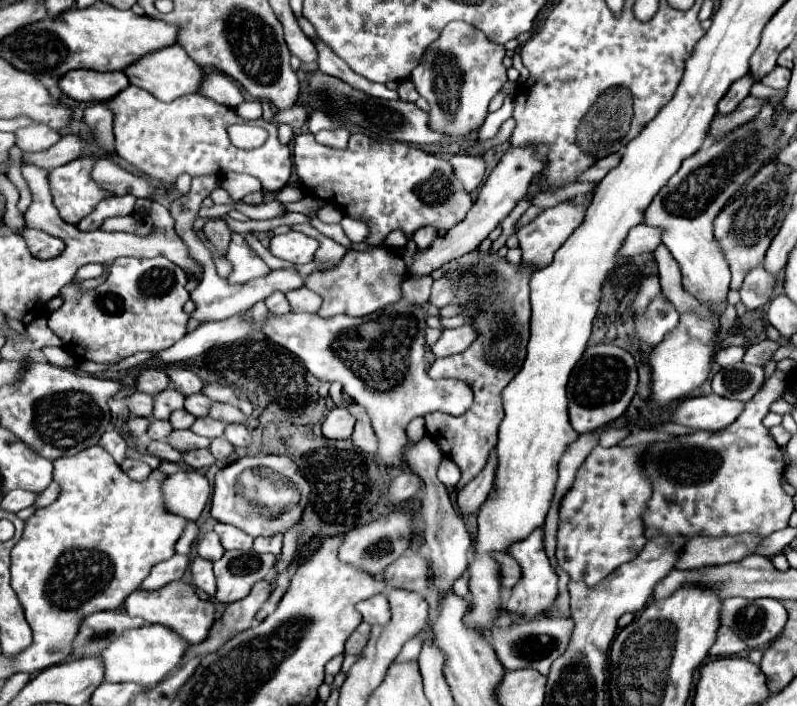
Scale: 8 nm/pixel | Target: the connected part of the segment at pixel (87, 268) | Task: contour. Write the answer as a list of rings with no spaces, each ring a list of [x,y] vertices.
[[[84,265],[84,267],[80,267],[78,269],[78,275],[76,275],[76,279],[78,281],[84,281],[84,279],[94,279],[94,277],[98,277],[98,275],[102,275],[104,273],[104,265]]]

